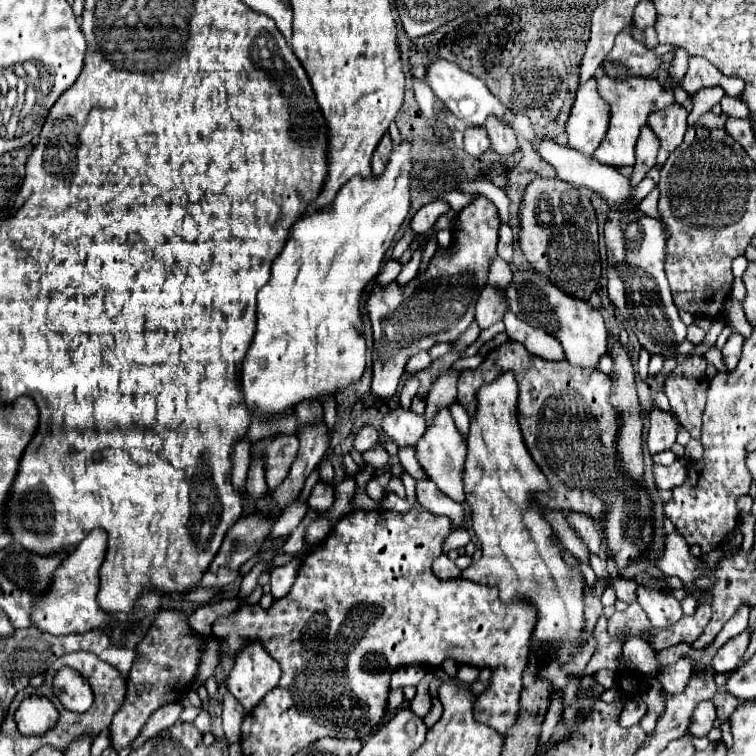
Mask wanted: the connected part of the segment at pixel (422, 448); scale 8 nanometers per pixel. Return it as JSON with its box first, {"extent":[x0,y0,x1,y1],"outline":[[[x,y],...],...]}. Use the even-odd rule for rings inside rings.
{"extent":[415,407,467,501],"outline":[[[441,407],[437,409],[435,417],[431,419],[429,427],[421,439],[415,445],[416,458],[422,465],[425,472],[451,499],[455,501],[465,501],[465,491],[463,491],[463,481],[461,481],[461,471],[463,471],[463,463],[465,463],[465,455],[467,455],[467,445],[465,439],[461,437],[461,433],[457,431],[453,419],[451,419],[451,411],[449,407]]]}

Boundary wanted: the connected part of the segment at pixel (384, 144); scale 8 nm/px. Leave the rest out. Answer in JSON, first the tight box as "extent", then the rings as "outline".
{"extent":[373,135,393,177],"outline":[[[385,135],[385,137],[381,139],[381,143],[379,143],[375,155],[373,155],[373,175],[379,177],[379,175],[383,173],[385,165],[387,165],[385,161],[389,161],[391,153],[393,153],[393,141],[391,141],[389,135]]]}

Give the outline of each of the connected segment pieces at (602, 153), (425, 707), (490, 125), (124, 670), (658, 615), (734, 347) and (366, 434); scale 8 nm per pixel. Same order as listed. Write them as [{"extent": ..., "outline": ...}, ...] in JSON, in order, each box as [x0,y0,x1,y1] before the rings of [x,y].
[{"extent":[593,73,675,169],"outline":[[[605,73],[601,75],[601,79],[597,79],[597,91],[607,101],[611,109],[611,117],[609,117],[607,135],[597,147],[597,151],[593,153],[593,159],[615,169],[631,167],[635,165],[635,143],[641,133],[641,127],[647,125],[647,117],[653,111],[663,109],[665,105],[671,105],[675,101],[673,93],[665,91],[659,85],[659,81],[655,81],[653,77],[627,77],[625,81],[617,81]]]},{"extent":[411,671,434,717],"outline":[[[428,671],[423,678],[423,681],[417,685],[417,695],[411,701],[411,711],[419,717],[425,717],[431,709],[431,699],[429,699],[429,683],[434,679],[432,671]]]},{"extent":[485,117,517,155],"outline":[[[489,117],[489,121],[485,121],[485,129],[489,135],[491,147],[499,155],[513,155],[517,151],[517,137],[515,137],[513,129],[509,129],[507,125],[501,125],[501,121],[493,121],[493,117]]]},{"extent":[105,647,137,679],"outline":[[[107,647],[105,655],[107,655],[107,663],[115,665],[121,671],[121,675],[127,679],[129,669],[131,669],[133,659],[137,657],[137,653],[133,649],[113,649],[113,647]]]},{"extent":[637,583,683,627],"outline":[[[639,583],[637,601],[655,627],[673,625],[673,621],[683,617],[679,601],[673,595],[663,593],[663,589],[653,589],[653,587],[647,587],[645,583]]]},{"extent":[723,333,745,369],"outline":[[[731,333],[729,341],[725,343],[725,347],[723,347],[723,361],[725,361],[727,369],[735,369],[735,367],[737,367],[737,361],[739,361],[739,357],[741,357],[743,341],[745,341],[743,335]]]},{"extent":[353,425,379,453],"outline":[[[365,425],[365,427],[355,435],[355,439],[353,439],[353,447],[355,447],[355,451],[363,453],[363,451],[375,447],[377,441],[379,441],[379,433],[377,433],[377,429],[371,427],[371,425]]]}]

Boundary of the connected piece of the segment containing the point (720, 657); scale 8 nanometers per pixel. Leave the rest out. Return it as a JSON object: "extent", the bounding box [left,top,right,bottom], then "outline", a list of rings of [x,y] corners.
{"extent":[713,631,749,673],"outline":[[[743,631],[735,637],[731,637],[715,655],[713,659],[713,667],[717,669],[717,673],[723,673],[723,671],[731,671],[735,667],[739,667],[743,663],[743,653],[749,645],[749,631]]]}

